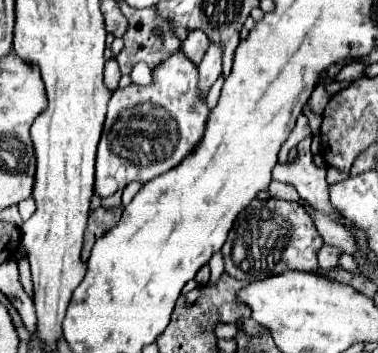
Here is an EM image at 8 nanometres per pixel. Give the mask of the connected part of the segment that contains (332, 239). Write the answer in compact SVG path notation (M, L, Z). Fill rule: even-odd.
M313 210L311 217L325 244L339 247L345 253L354 256L356 252L356 239L350 231L320 211Z

